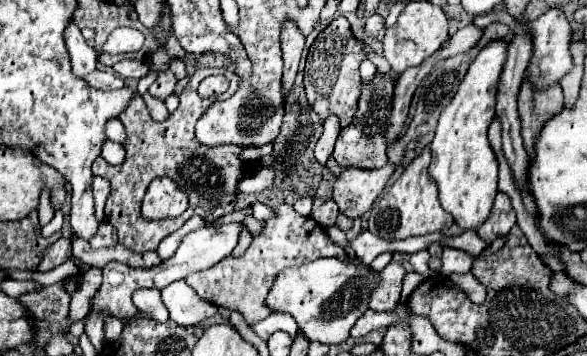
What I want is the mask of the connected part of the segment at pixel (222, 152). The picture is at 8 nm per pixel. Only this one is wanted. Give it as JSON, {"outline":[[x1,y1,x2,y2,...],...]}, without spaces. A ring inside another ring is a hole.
{"outline":[[202,68,202,70,198,70,198,72,194,72,192,74,192,80,190,80,190,84,184,88,184,92,180,94,180,106,178,106,178,110,176,112,172,112,164,122,156,122,156,120,152,120,150,118,150,114,148,114,148,108,146,108,146,104,144,104,144,100,142,100,142,96,140,94,136,94,134,96,134,100,130,102,130,106,118,116,120,120,122,120,122,124,124,124,124,128,126,128,126,134,128,134,128,140,126,140,126,154,128,154,128,158,126,158,126,162,124,164,120,164,120,166,110,166,104,158,96,158,94,160,94,174,96,176,106,176,108,180,110,180,110,186,112,186,112,190,110,190,110,196,108,196,108,200,106,200,106,208,104,208,104,220,106,222,112,222,112,226,118,230,118,236,120,236,120,244,122,246,126,246,128,250,132,250,132,252,138,252,138,254,142,254,142,252,148,252,148,250,156,250,158,248,158,244,160,244,160,240,162,238,166,238,168,234,172,234,174,230,178,230,192,214,198,214,198,216,202,216,202,218,206,218,206,220,216,220,216,218,220,218,220,216,224,216,224,214,228,214,228,212,234,212,234,206,236,206,236,198,238,198,238,186,240,186,240,180,244,180,246,176,248,176,248,164,246,162,242,162,240,160,240,154,242,154,242,150,246,148,246,146,234,146,234,144,226,144,226,146,218,146,218,148,210,148,210,146,206,146,206,144,202,144,202,142,198,142,196,140,196,136,194,136,194,122,199,119,202,113,206,111,210,105,218,100,226,100,231,97,237,90,239,86,239,77,236,74,213,74,213,75,224,75,229,81,228,90,218,98,200,98,198,96,198,84,204,80,204,78,210,76,210,72,216,72,216,70,210,70,210,68],[158,176,170,176,178,186,182,186,182,190,186,190,186,194,188,194,188,210,184,212,184,214,180,214,180,216,176,216,176,218,164,218,164,220,144,220,142,216,140,216,140,206,142,206,142,198,144,198,144,188,148,188,148,184,154,180,154,178,158,178]]}

